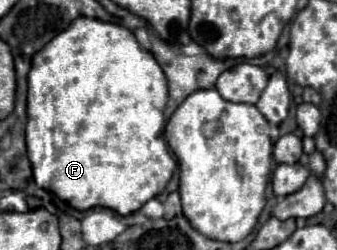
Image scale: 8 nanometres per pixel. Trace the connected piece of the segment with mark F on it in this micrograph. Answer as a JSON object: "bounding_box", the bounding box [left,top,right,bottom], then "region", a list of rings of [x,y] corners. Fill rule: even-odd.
{"bounding_box":[27,17,177,215],"region":[[[79,17],[75,19],[63,33],[59,33],[59,37],[53,37],[35,57],[33,57],[33,65],[29,71],[29,99],[27,99],[27,155],[29,161],[33,165],[33,177],[35,183],[57,195],[59,199],[67,201],[73,209],[79,211],[87,211],[93,207],[107,207],[119,215],[131,215],[135,211],[139,211],[149,199],[157,197],[159,193],[163,193],[163,189],[167,187],[173,171],[177,169],[177,161],[173,157],[173,153],[169,151],[165,139],[163,139],[163,129],[165,129],[165,117],[163,117],[163,109],[167,105],[168,88],[167,79],[163,77],[163,71],[159,69],[159,65],[155,65],[155,57],[151,57],[149,51],[145,51],[135,35],[117,23],[105,23],[105,21],[95,21],[89,17]]]}

